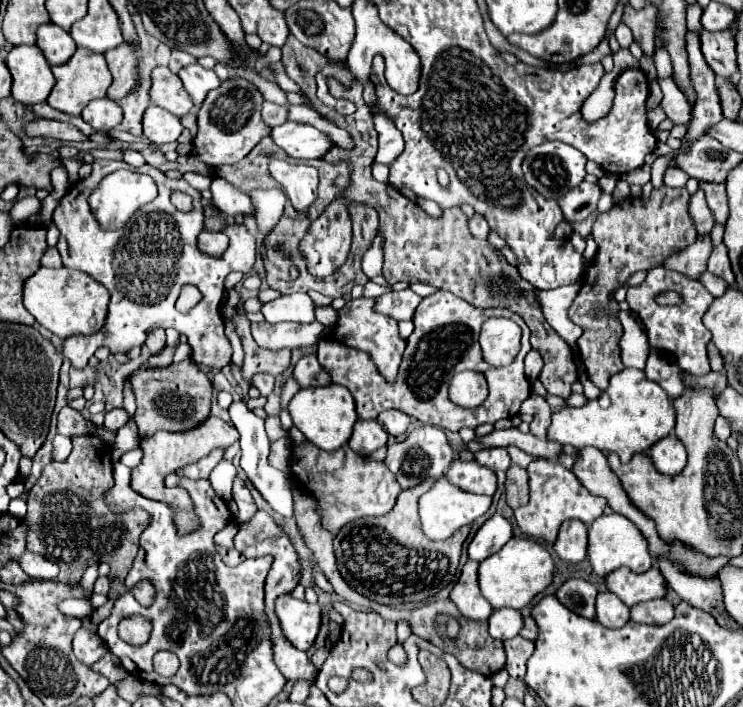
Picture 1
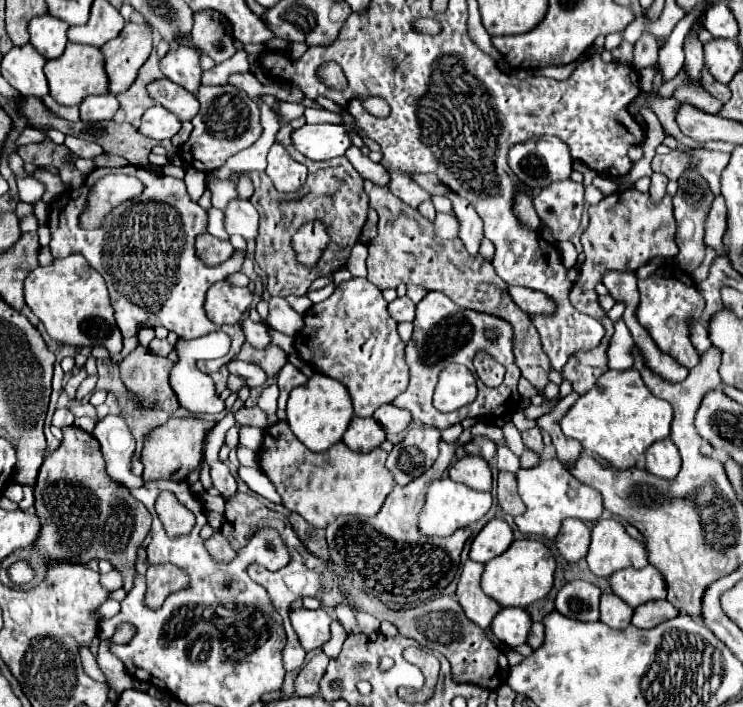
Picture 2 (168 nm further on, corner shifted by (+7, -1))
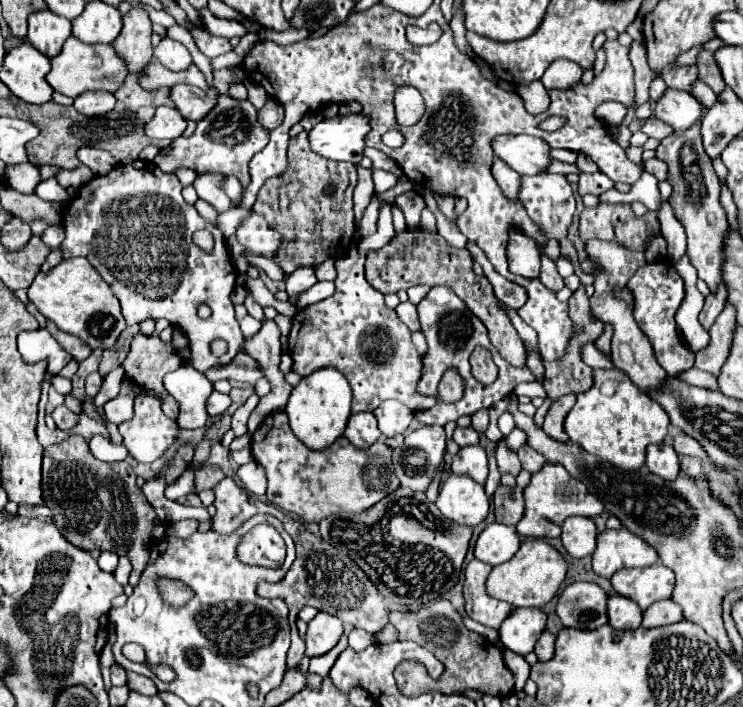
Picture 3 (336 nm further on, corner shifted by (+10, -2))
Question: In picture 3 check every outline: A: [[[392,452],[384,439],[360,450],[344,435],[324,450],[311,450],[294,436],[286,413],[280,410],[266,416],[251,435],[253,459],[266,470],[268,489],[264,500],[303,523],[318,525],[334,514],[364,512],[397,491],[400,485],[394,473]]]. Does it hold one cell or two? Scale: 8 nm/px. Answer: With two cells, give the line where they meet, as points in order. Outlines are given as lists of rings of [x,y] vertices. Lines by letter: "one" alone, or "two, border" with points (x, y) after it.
A: one

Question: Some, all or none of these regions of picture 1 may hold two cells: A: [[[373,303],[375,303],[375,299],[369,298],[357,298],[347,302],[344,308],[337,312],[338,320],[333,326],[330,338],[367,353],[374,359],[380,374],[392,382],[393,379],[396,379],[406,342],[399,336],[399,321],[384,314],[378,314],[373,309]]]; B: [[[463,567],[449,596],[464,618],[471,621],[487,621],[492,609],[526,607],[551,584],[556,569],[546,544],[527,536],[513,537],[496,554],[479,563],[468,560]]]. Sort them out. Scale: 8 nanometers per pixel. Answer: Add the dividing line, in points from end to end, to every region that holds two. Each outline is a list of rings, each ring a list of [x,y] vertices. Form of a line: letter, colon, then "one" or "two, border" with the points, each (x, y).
A: one
B: two, border (479, 563), (476, 573), (478, 589), (493, 608)

